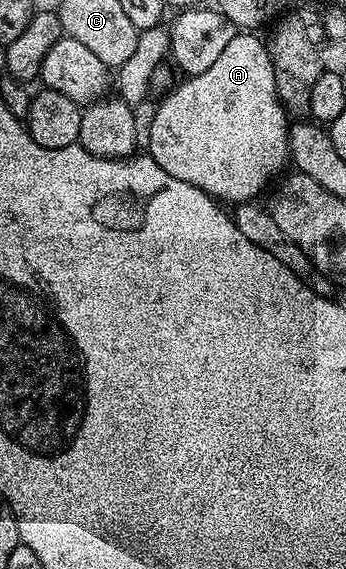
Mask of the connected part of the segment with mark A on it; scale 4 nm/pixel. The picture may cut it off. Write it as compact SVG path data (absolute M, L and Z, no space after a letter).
M236 33L221 57L217 57L205 73L184 78L184 83L176 82L160 101L151 119L151 128L145 131L146 150L169 177L177 177L177 181L185 181L212 199L230 205L258 200L271 178L283 166L288 166L291 154L287 140L289 115L278 97L268 44L255 35L258 34Z

